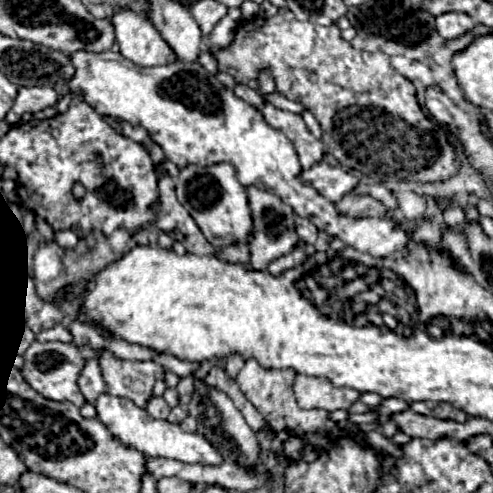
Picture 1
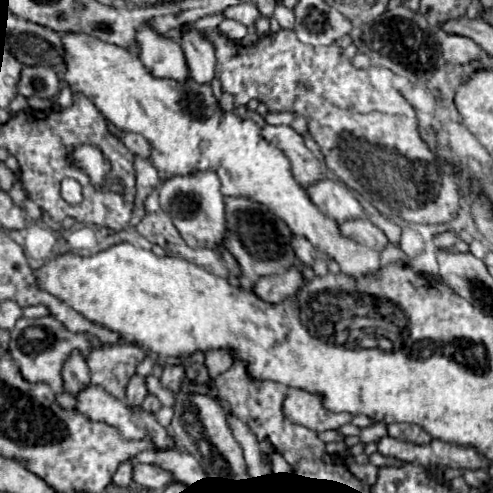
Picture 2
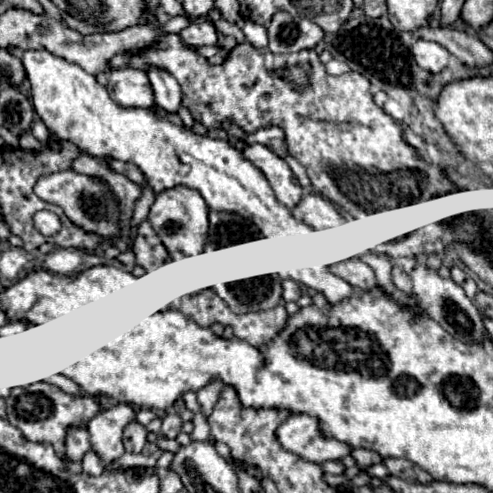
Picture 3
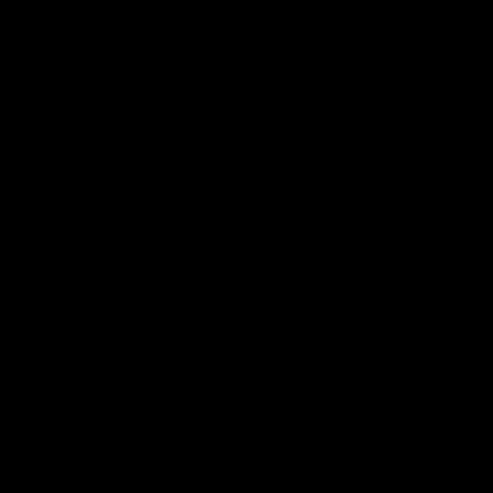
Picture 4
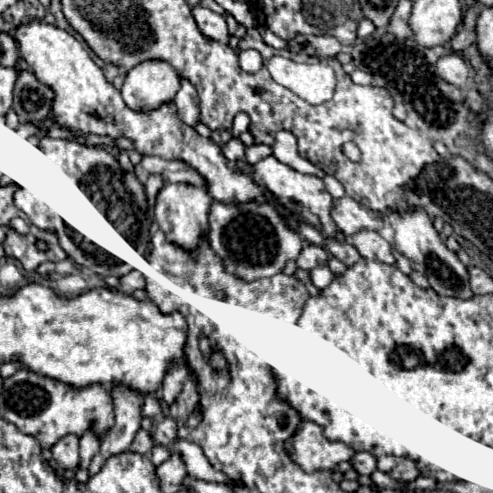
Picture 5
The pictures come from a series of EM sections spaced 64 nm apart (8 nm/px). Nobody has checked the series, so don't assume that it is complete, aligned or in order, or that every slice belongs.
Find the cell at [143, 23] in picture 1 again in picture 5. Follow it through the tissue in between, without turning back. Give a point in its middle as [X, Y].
[149, 85]

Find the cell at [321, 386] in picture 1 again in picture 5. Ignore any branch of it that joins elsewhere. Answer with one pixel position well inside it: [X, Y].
[310, 447]

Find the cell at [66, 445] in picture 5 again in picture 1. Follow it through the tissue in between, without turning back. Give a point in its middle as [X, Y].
[92, 386]

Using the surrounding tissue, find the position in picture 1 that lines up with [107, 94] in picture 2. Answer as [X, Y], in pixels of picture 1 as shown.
[103, 95]

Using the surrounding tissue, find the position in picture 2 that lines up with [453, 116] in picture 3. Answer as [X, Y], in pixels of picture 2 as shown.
[480, 109]

